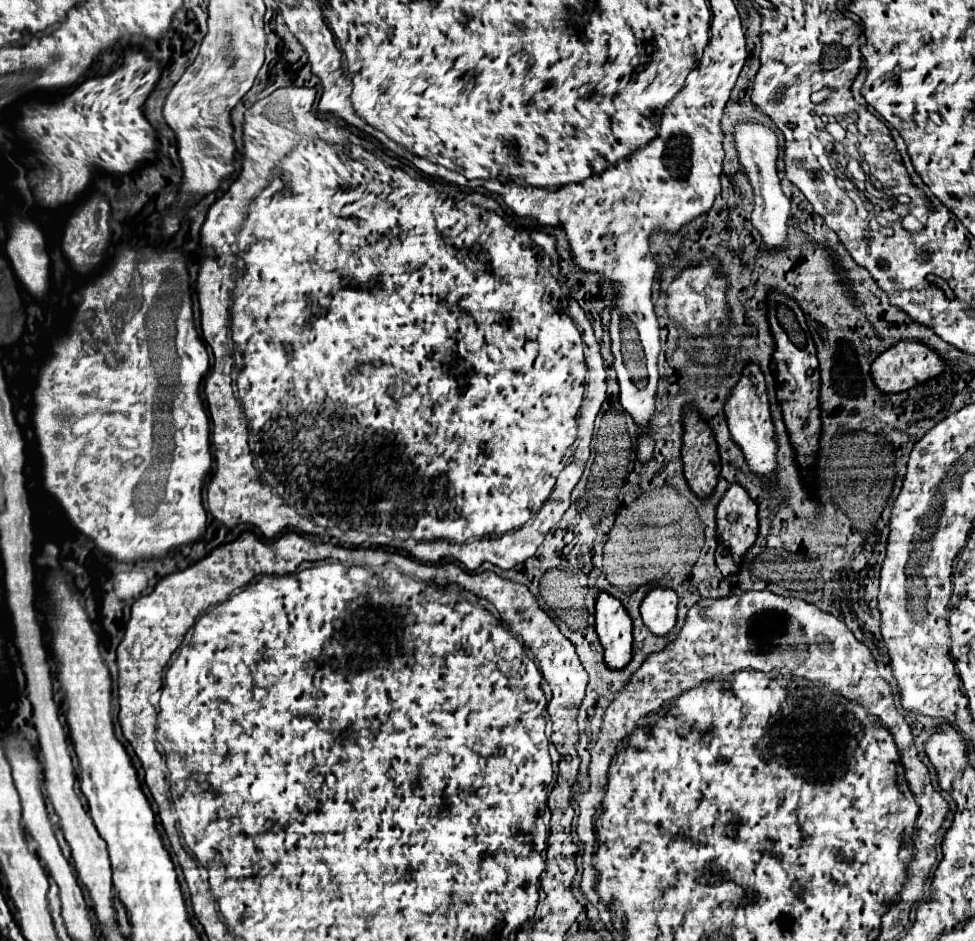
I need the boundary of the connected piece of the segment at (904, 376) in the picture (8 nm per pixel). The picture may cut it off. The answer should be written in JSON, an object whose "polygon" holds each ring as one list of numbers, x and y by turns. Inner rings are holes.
{"polygon":[[898,341,894,347,886,349,882,355,876,357,876,361,872,363,872,375,876,377,876,385,880,385,880,389,884,389,884,393,896,393,900,389,910,389,914,385,926,383,934,377,938,377,940,373,944,373,946,365,944,365,944,357,940,357,932,347,924,345,922,341]]}

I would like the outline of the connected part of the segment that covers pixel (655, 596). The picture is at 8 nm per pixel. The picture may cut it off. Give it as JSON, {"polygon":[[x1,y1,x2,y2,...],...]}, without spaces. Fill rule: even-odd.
{"polygon":[[652,587,640,605,644,625,654,635,666,635,676,623,676,591,670,587]]}

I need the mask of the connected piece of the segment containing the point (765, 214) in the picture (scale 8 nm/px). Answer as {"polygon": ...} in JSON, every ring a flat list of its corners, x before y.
{"polygon":[[738,121,734,125,734,147,738,153,738,163,754,191,756,205,752,211,752,223,764,237,768,249,784,247,786,245,786,225,790,219,790,199,782,193,778,171,776,171,776,161,778,161,776,131,756,121]]}

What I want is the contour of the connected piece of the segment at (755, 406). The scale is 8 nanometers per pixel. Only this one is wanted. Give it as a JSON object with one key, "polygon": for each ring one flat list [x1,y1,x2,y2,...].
{"polygon":[[748,363,744,367,738,383,734,385,734,389,726,399,724,413,726,413,730,433,734,441,740,445,740,449,744,451,750,469,760,477,768,477,768,483,770,483,772,473,776,469,776,441,774,441,774,425,770,417,770,407,768,407,764,375,756,363]]}

